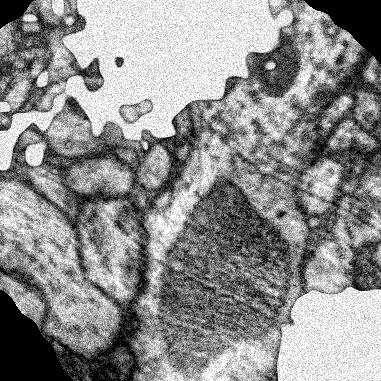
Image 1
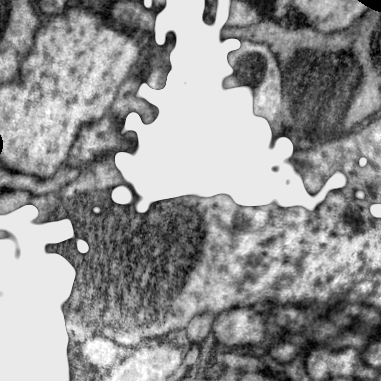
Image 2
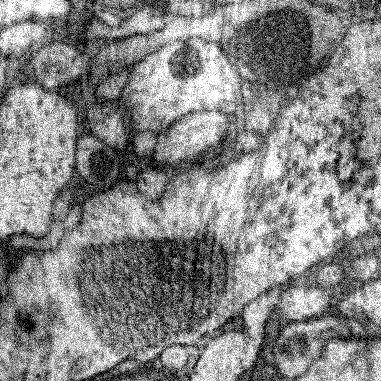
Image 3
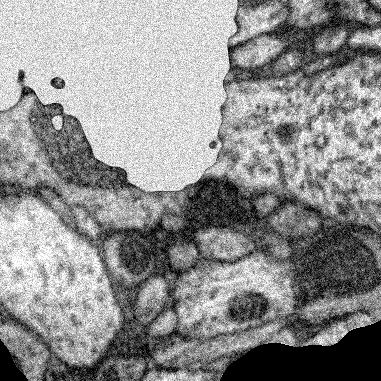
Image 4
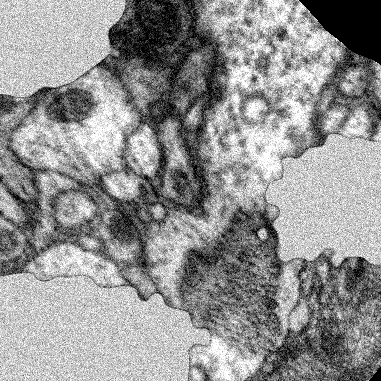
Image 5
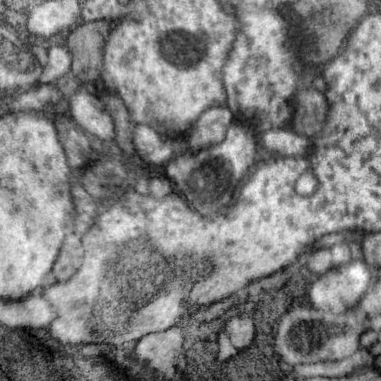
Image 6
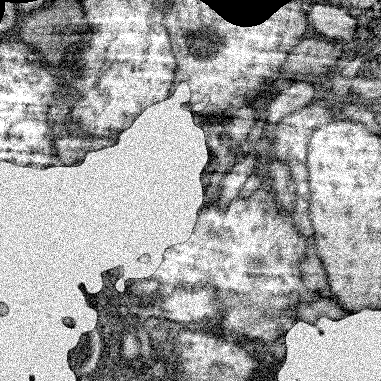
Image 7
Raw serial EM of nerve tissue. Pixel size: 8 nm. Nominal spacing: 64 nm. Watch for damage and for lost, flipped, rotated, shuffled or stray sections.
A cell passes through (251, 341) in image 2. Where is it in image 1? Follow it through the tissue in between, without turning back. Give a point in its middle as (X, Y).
(323, 180)

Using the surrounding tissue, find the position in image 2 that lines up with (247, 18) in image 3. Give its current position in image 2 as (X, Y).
(325, 53)

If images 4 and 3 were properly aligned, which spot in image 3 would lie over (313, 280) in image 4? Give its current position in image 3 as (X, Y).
(244, 52)

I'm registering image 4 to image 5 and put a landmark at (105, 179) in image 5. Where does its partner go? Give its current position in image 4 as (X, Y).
(181, 272)

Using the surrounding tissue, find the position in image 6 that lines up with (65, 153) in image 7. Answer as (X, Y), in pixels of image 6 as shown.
(315, 156)

